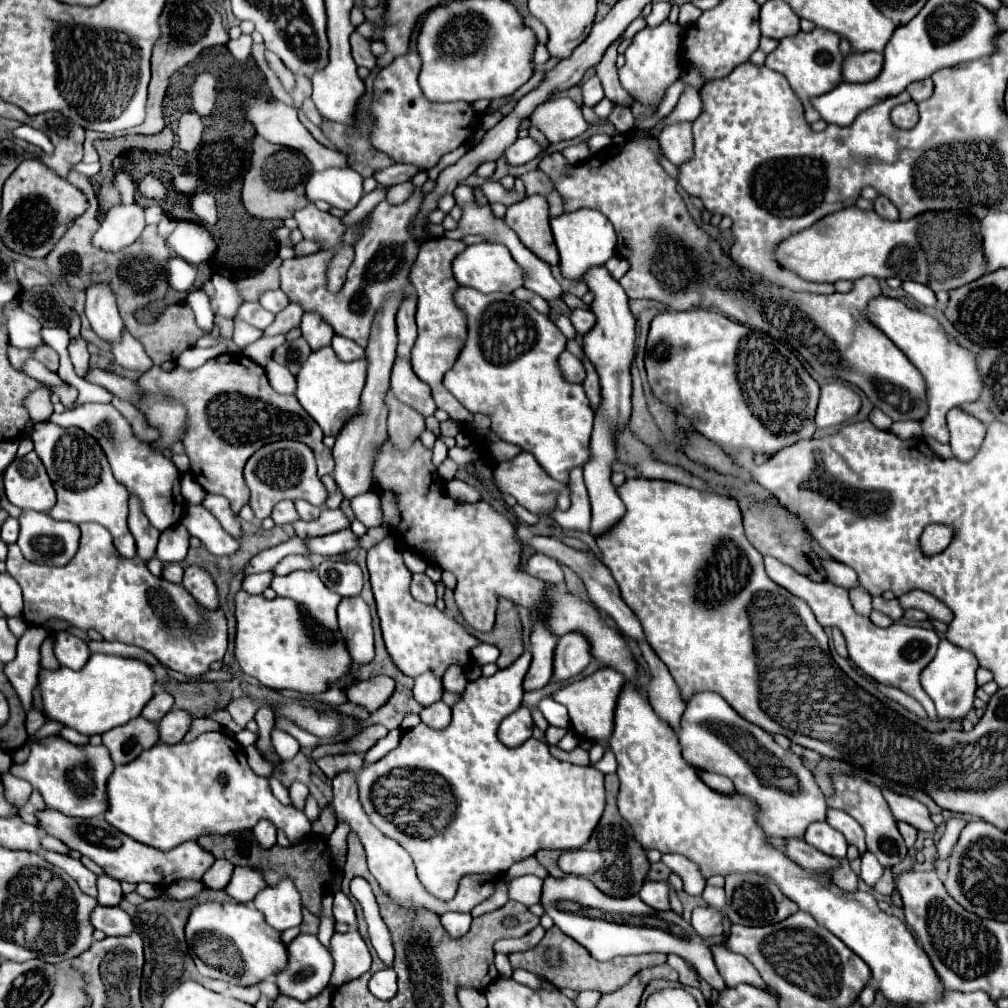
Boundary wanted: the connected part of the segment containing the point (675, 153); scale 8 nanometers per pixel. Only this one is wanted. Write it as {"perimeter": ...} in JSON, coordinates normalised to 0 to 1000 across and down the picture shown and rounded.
{"perimeter":[[[668,122],[660,126],[658,132],[654,134],[654,144],[666,162],[676,164],[684,160],[684,156],[688,154],[686,122]]]}

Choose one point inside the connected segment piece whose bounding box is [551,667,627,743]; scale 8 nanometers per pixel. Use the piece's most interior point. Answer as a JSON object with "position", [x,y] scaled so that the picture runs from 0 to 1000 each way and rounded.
{"position":[586,695]}

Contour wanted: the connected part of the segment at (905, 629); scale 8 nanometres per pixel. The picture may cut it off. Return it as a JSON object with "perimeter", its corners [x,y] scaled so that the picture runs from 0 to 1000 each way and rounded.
{"perimeter":[[[763,570],[771,580],[779,582],[781,586],[785,586],[787,590],[799,594],[803,598],[803,602],[807,604],[811,616],[816,622],[832,622],[838,636],[840,636],[840,644],[842,644],[842,652],[848,656],[848,660],[860,668],[862,672],[878,678],[878,680],[886,680],[892,682],[894,686],[898,686],[900,689],[908,691],[920,705],[922,713],[930,713],[928,707],[928,699],[922,693],[922,689],[916,686],[914,678],[912,678],[912,670],[914,666],[924,658],[924,654],[928,652],[930,640],[932,640],[932,632],[926,624],[916,624],[916,622],[902,622],[902,620],[894,620],[894,618],[886,618],[884,622],[870,622],[864,618],[864,614],[854,612],[848,608],[848,604],[844,602],[842,596],[842,586],[838,582],[830,582],[822,576],[814,576],[809,578],[799,570]]]}

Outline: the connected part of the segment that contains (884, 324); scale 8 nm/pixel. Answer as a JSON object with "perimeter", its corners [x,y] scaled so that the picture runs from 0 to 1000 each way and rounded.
{"perimeter":[[[870,295],[860,305],[862,318],[868,320],[898,352],[900,356],[912,366],[920,380],[920,402],[922,410],[914,418],[914,426],[918,434],[926,434],[932,439],[941,439],[941,428],[938,422],[938,412],[943,404],[969,398],[975,386],[973,370],[969,370],[967,350],[953,344],[945,332],[938,330],[934,320],[914,309],[898,305],[892,297],[884,295]]]}

